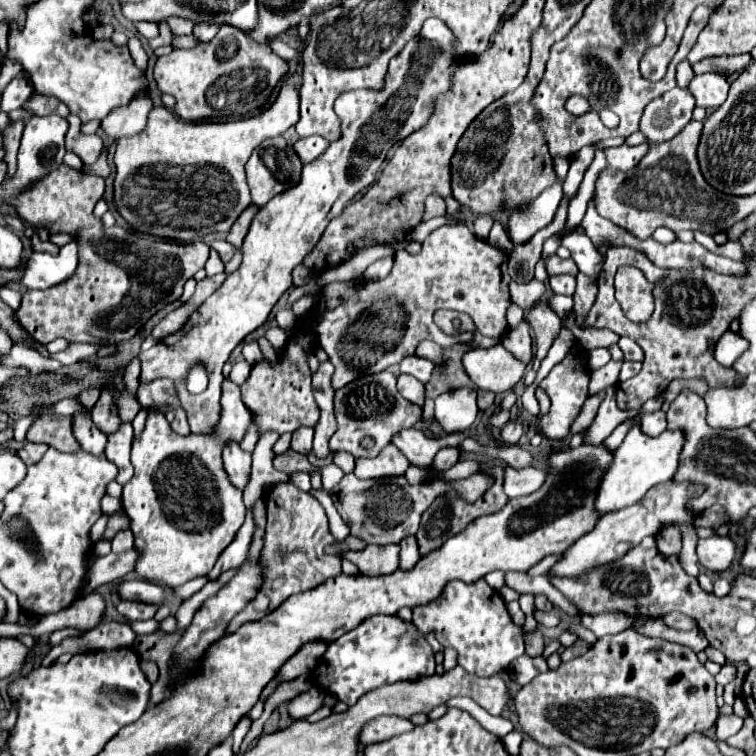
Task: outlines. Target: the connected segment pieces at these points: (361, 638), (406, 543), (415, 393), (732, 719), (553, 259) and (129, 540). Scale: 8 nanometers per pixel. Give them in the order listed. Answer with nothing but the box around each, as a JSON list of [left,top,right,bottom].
[[312,616,434,706],[400,536,420,570],[398,374,424,406],[716,714,742,740],[546,254,578,274],[112,530,134,552]]

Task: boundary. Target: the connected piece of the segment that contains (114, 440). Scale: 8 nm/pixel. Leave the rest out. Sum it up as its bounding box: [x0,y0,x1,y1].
[104,422,134,484]

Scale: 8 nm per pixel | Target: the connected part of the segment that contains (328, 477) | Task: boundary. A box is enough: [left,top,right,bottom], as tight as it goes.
[322,464,344,490]

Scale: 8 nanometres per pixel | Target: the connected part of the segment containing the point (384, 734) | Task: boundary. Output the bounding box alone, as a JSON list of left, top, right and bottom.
[360,716,414,744]

